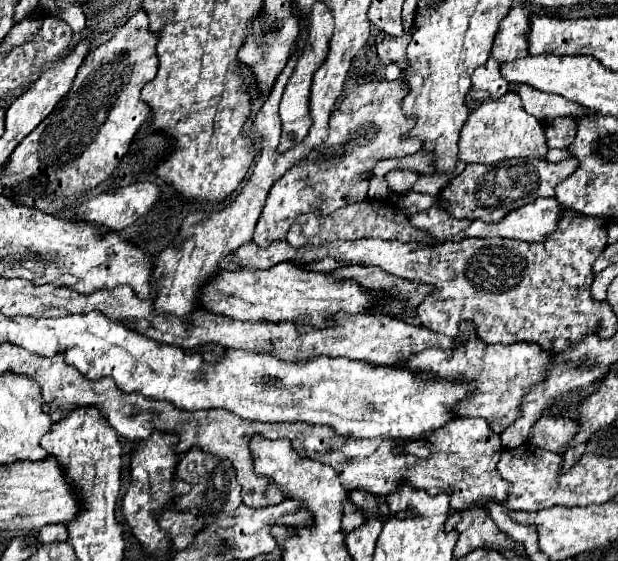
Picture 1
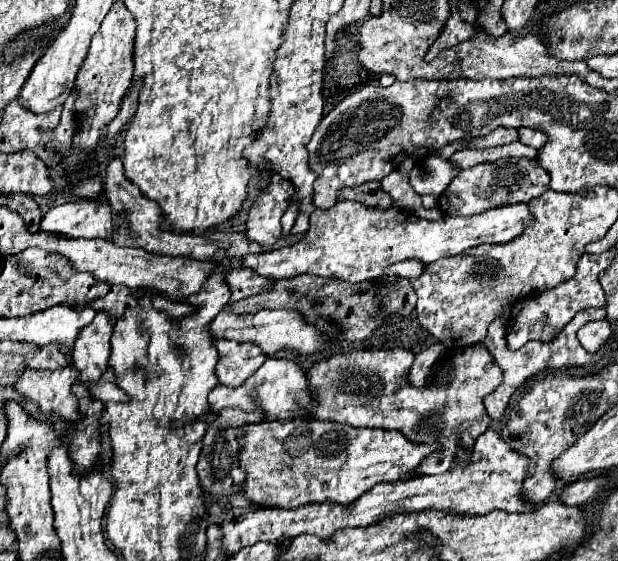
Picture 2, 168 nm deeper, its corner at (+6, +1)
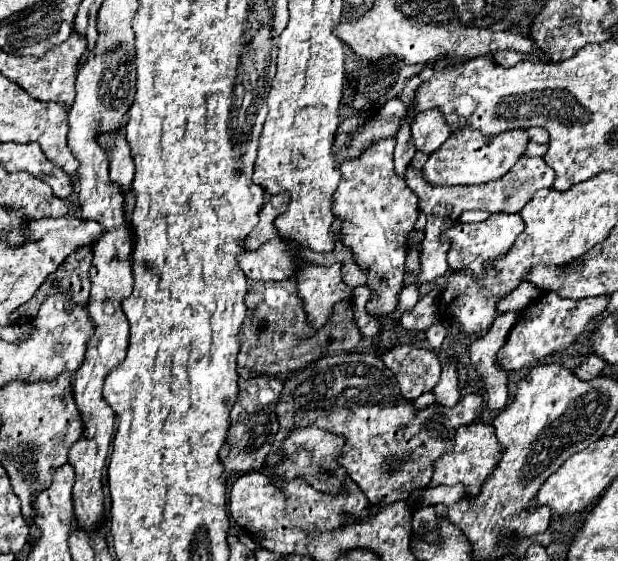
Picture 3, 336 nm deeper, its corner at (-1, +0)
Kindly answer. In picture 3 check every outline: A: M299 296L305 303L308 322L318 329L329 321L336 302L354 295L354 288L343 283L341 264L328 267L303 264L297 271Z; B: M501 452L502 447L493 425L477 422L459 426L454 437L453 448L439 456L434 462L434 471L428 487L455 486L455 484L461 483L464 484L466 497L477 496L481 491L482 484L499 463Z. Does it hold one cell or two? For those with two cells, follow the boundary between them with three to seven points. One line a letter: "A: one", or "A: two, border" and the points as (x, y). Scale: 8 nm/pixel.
A: one
B: one

